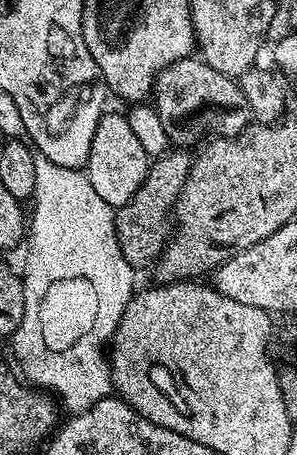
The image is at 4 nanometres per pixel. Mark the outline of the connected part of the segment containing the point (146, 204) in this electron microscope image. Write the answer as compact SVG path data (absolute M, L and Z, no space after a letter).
M171 149L165 155L159 155L149 164L149 171L143 183L131 199L114 212L114 228L120 245L120 253L124 253L124 261L135 269L149 268L158 262L166 242L172 234L172 216L174 206L180 197L180 189L184 189L184 181L190 172L192 155L186 151Z

